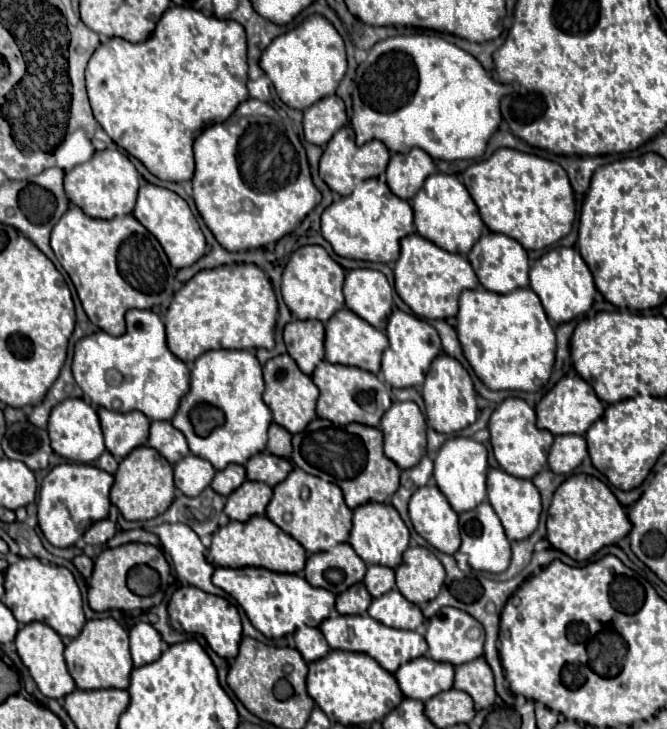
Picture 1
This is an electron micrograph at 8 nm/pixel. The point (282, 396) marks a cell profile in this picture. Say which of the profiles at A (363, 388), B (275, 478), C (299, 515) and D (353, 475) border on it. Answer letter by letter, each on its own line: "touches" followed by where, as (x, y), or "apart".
A: touches (318, 394)
B: apart
C: apart
D: touches (305, 427)

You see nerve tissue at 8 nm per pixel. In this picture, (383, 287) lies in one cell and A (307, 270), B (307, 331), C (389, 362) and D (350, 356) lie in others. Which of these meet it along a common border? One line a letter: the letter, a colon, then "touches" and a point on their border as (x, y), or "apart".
A: touches (342, 289)
B: apart
C: touches (388, 319)
D: touches (364, 319)

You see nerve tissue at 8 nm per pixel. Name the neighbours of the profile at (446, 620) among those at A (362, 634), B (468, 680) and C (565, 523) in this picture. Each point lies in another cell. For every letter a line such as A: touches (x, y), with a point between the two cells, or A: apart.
A: touches (426, 642)
B: touches (468, 661)
C: apart

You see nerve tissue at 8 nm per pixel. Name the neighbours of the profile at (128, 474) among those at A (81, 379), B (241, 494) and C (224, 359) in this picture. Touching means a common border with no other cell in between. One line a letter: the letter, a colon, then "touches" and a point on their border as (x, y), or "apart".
A: apart
B: apart
C: apart

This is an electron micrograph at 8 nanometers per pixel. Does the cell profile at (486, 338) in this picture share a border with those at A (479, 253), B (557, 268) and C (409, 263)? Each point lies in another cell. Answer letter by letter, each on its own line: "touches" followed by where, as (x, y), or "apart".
A: touches (502, 293)
B: touches (542, 305)
C: touches (459, 296)

